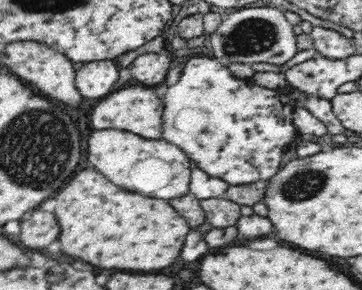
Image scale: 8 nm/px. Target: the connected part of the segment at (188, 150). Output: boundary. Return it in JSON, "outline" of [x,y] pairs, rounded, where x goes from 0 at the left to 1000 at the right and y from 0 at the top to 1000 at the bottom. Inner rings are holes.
{"outline":[[[586,193],[528,200],[514,214],[494,283],[461,303],[450,352],[450,476],[489,497],[558,590],[633,638],[746,621],[771,593],[782,524],[823,466],[807,424],[809,383],[820,376],[812,345],[768,307],[732,303],[693,276],[649,266],[627,228]]]}

